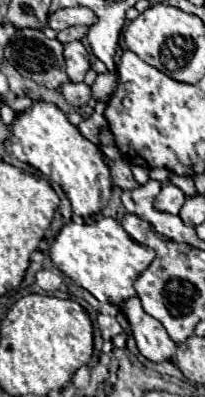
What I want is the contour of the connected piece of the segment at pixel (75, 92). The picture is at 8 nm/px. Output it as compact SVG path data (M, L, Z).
M65 82L65 84L61 86L61 92L63 92L65 100L67 100L71 106L75 106L75 108L81 108L81 106L85 106L85 104L91 100L91 88L89 88L87 84L83 84L83 82L79 82L79 84L75 84L75 82Z

